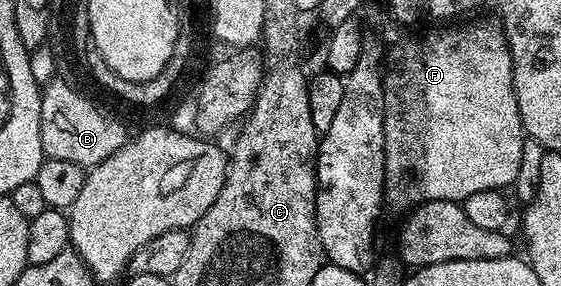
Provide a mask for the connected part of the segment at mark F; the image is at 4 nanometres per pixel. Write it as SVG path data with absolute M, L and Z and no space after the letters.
M474 21L471 25L450 27L434 27L427 37L410 37L398 46L389 50L384 64L383 83L383 123L384 123L384 155L386 156L385 200L390 201L401 211L409 211L429 201L457 201L461 203L468 195L476 195L476 191L489 189L505 190L513 186L516 175L520 171L522 158L522 120L520 107L516 107L516 95L512 83L512 55L510 43L506 40L506 30L501 24L490 21Z

